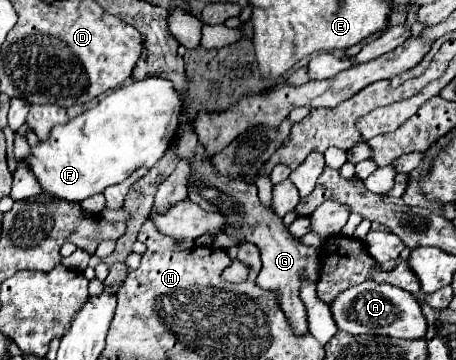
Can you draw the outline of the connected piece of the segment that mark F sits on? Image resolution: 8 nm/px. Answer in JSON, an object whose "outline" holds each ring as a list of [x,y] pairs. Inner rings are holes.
{"outline":[[[153,76],[131,82],[109,92],[95,108],[63,126],[55,126],[47,142],[37,142],[21,162],[31,168],[43,192],[67,202],[81,202],[107,186],[123,182],[137,168],[155,166],[171,144],[181,104],[169,80]]]}

